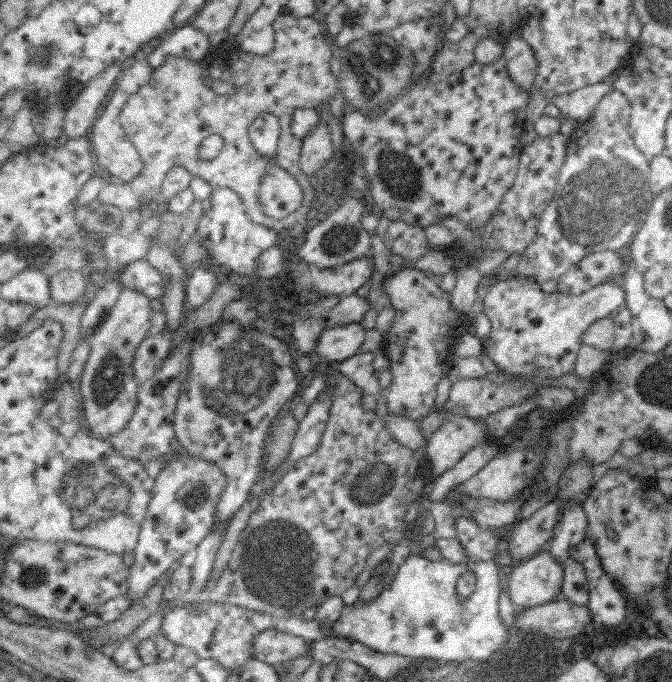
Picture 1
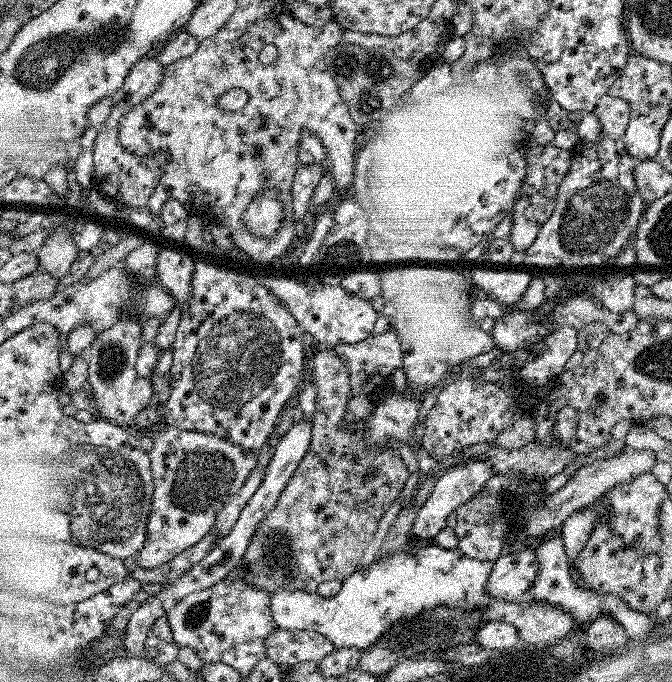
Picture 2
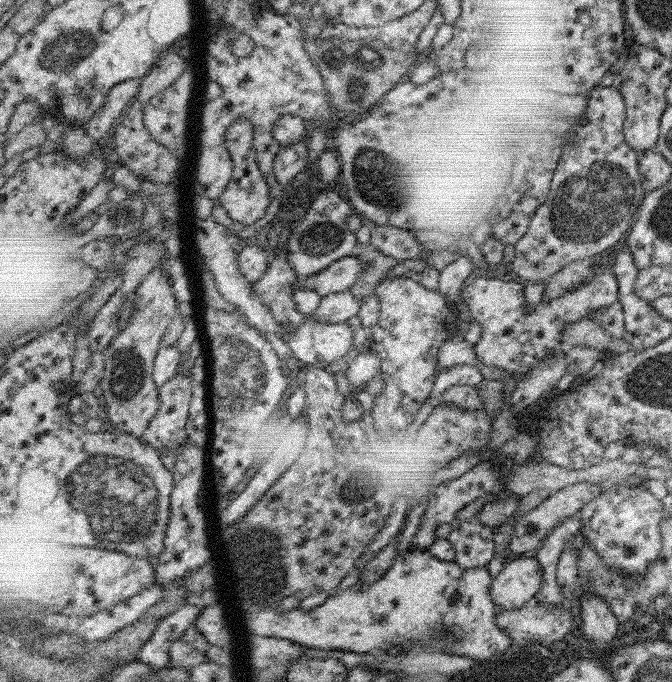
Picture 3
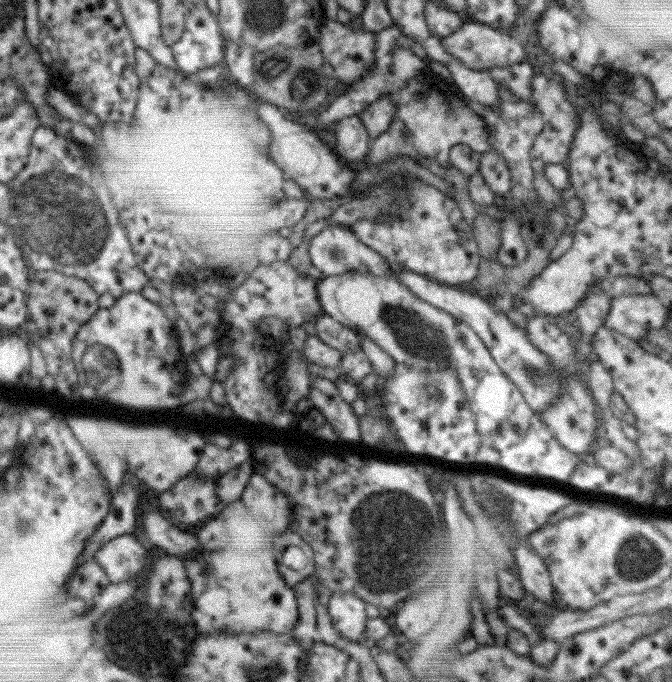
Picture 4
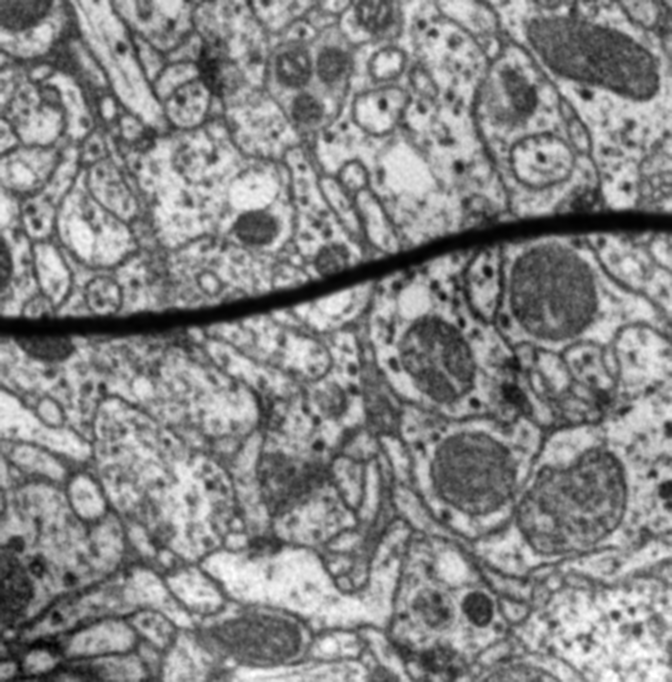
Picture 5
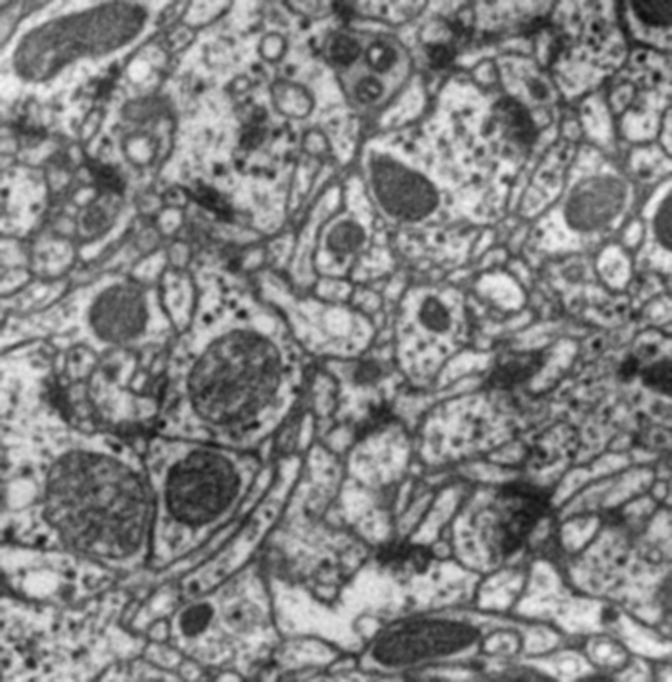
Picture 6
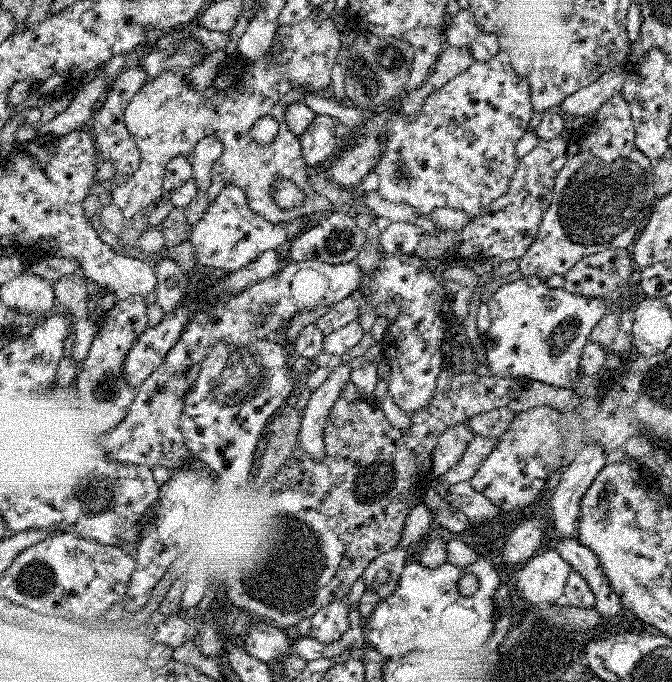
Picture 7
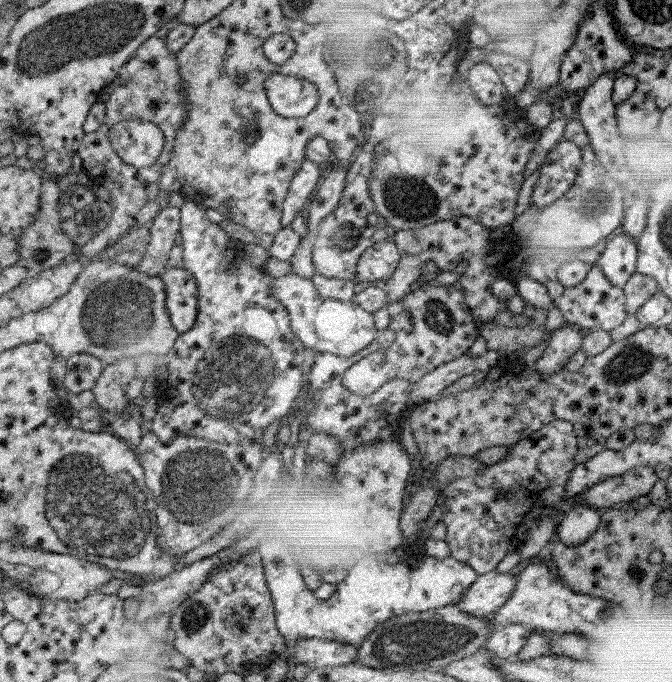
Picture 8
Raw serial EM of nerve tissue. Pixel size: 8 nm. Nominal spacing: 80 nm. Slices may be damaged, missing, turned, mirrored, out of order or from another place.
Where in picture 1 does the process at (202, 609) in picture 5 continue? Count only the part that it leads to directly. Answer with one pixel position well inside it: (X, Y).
(540, 580)

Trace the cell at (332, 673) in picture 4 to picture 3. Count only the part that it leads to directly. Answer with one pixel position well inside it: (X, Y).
(316, 673)

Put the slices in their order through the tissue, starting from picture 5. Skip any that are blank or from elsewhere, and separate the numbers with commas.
5, 8, 6, 2, 3, 1, 7, 4

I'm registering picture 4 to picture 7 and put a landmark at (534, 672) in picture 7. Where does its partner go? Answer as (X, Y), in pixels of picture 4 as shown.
(139, 661)

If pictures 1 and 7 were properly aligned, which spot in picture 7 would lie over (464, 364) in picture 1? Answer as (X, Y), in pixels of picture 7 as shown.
(464, 364)

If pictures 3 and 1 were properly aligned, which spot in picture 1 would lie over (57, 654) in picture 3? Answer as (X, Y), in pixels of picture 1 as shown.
(42, 655)

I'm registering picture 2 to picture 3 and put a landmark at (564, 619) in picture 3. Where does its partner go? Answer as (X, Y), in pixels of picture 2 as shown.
(573, 610)

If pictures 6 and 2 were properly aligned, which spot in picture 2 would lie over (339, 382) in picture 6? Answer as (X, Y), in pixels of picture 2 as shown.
(341, 365)

